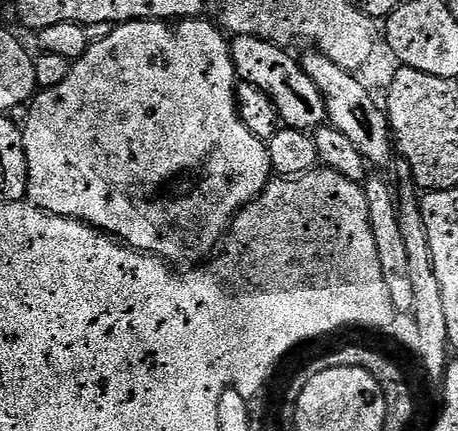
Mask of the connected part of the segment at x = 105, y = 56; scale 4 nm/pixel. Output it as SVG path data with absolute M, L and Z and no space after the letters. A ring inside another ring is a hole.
M190 18L188 20L177 20L176 22L166 22L163 20L132 20L129 24L119 24L112 29L107 38L92 41L89 49L81 55L80 60L76 61L70 67L67 78L59 86L54 88L46 88L38 91L32 97L31 105L33 109L29 112L29 117L23 120L23 146L27 154L27 174L29 175L29 191L27 193L28 203L35 208L41 208L45 212L49 212L53 216L70 216L73 220L82 220L83 223L89 224L93 228L98 228L100 232L104 232L118 240L129 248L136 248L138 252L147 252L151 256L160 256L162 260L173 266L185 266L190 262L201 262L206 258L214 255L213 247L222 243L223 237L230 231L231 221L241 209L245 208L250 201L257 199L262 190L267 187L271 177L274 175L271 166L271 158L269 157L269 145L264 140L255 138L255 134L251 134L251 130L247 130L247 126L243 126L243 122L237 113L237 85L239 83L236 66L233 65L233 58L230 52L230 41L227 39L226 33L222 31L216 23L213 24L206 18Z

